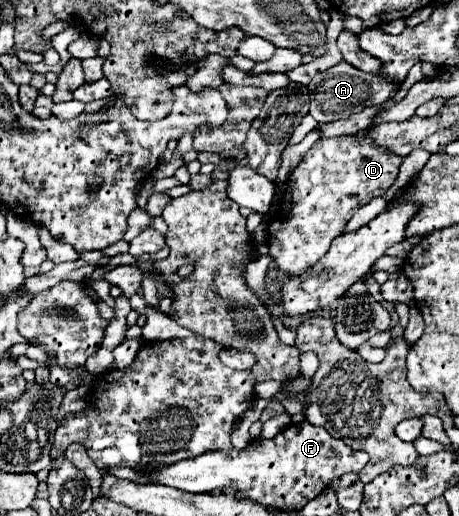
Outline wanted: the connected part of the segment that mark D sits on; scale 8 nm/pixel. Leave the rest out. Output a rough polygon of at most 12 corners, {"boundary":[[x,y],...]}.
{"boundary":[[367,131],[319,139],[285,183],[269,255],[313,267],[403,159]]}

